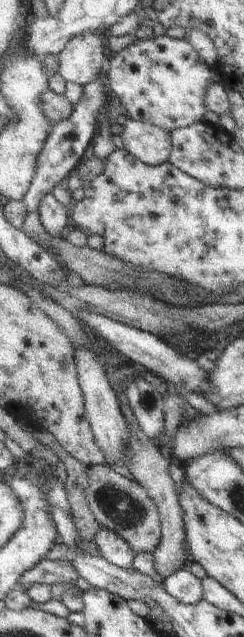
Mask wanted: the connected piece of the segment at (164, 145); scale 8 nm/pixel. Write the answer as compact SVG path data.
M127 119L121 133L124 149L149 165L164 164L172 154L172 136L150 122Z

